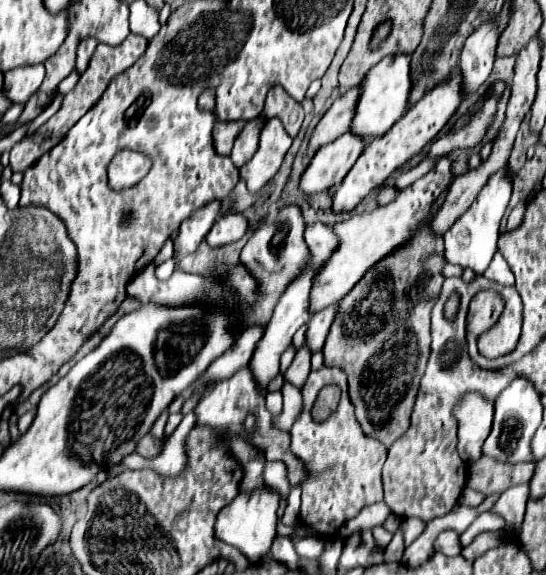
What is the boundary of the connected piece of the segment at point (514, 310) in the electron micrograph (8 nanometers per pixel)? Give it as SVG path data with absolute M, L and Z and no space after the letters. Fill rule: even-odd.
M515 286L504 287L503 292L499 288L498 293L507 302L505 310L499 322L489 332L479 336L479 352L487 358L495 358L495 356L511 352L519 340L521 322L523 322L523 304Z

